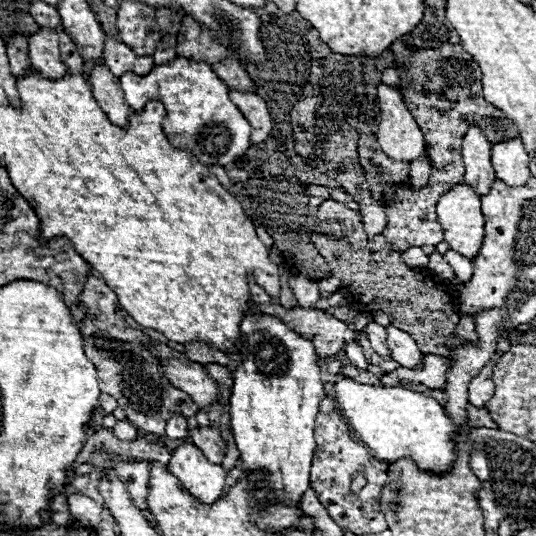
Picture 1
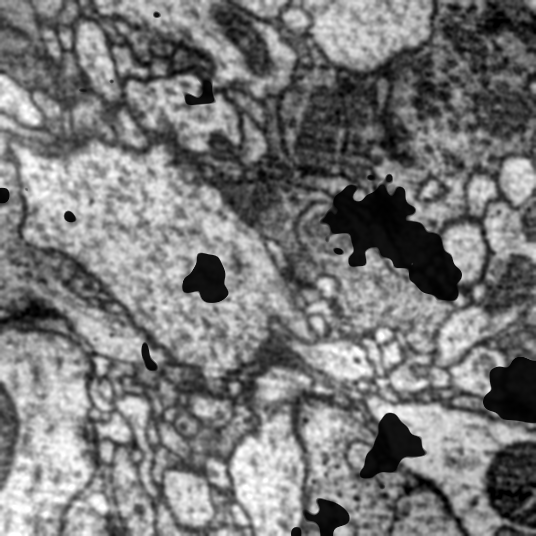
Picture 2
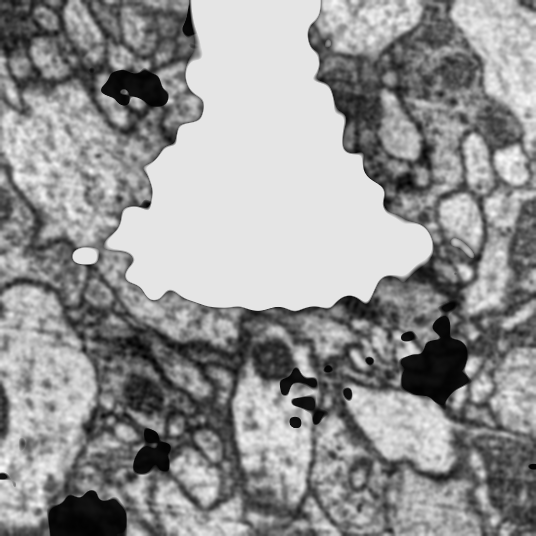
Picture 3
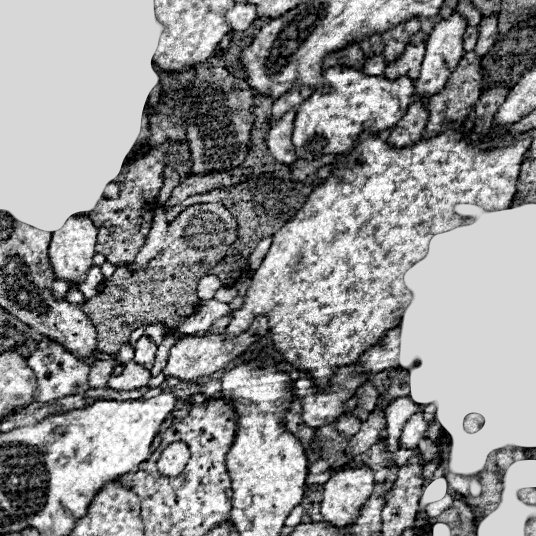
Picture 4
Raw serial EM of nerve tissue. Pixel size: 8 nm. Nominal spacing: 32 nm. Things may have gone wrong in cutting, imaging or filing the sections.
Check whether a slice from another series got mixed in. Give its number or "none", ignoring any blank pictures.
none

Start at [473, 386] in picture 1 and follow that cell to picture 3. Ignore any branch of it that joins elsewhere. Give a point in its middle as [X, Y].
[481, 389]

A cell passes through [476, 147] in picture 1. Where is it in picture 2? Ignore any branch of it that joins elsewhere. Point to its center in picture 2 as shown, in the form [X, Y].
[480, 189]

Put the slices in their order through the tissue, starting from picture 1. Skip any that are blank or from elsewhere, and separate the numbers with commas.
1, 3, 4, 2

